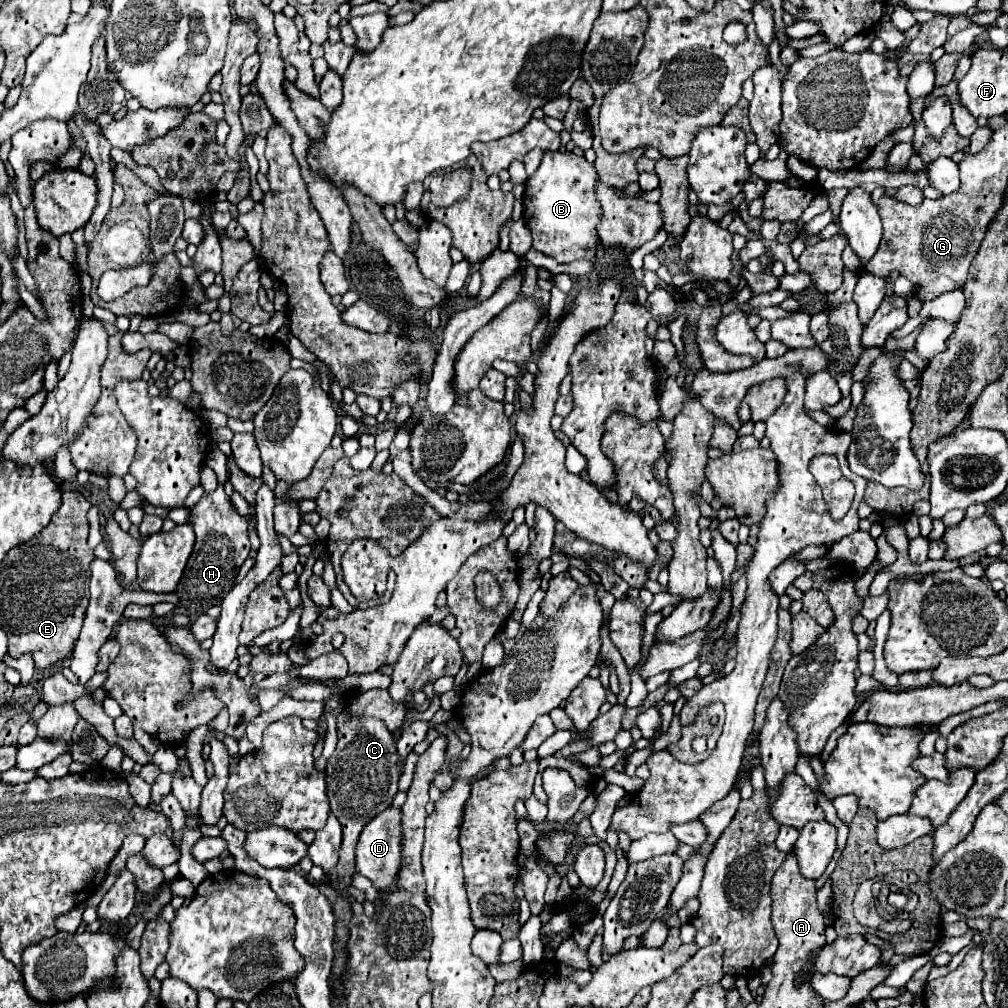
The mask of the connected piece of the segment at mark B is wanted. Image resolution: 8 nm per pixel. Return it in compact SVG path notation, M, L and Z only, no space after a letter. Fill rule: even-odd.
M543 152L541 166L525 182L525 222L533 232L533 248L555 258L557 262L573 262L581 258L595 258L597 222L601 206L595 196L597 172L583 156L573 152Z

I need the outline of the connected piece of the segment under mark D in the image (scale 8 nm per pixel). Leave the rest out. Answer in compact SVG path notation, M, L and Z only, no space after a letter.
M389 808L373 818L359 836L357 842L357 872L373 882L377 890L389 888L397 880L401 866L401 808Z

